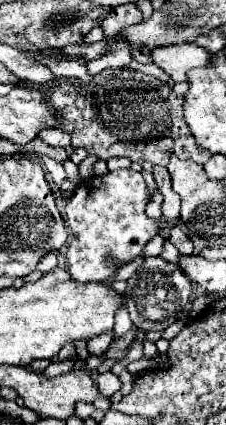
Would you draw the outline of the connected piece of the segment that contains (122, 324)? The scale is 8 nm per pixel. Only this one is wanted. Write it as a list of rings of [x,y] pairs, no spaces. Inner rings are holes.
[[[123,308],[119,314],[115,314],[115,328],[113,328],[113,336],[115,336],[115,338],[123,336],[131,326],[133,326],[133,322],[131,322],[131,318],[129,318],[127,310]]]

